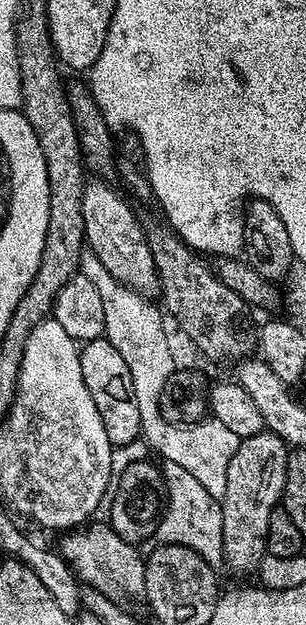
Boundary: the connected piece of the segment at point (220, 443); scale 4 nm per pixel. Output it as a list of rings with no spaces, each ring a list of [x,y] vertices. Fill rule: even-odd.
[[[92,251],[81,253],[79,273],[92,280],[94,287],[98,289],[104,309],[104,336],[114,346],[114,350],[122,354],[122,359],[130,369],[130,378],[134,382],[134,402],[138,402],[142,438],[126,442],[126,446],[113,448],[112,474],[120,477],[126,466],[134,466],[134,462],[149,459],[149,444],[160,455],[161,461],[169,460],[182,466],[182,470],[187,470],[191,476],[198,478],[200,485],[215,500],[223,500],[226,494],[226,466],[230,466],[230,458],[234,458],[234,450],[238,450],[241,439],[238,434],[230,434],[230,430],[226,430],[222,422],[211,418],[194,424],[171,424],[166,422],[166,418],[162,418],[162,390],[177,364],[172,357],[172,348],[168,345],[168,332],[164,329],[165,317],[161,309],[150,304],[148,298],[141,293],[118,282]]]

